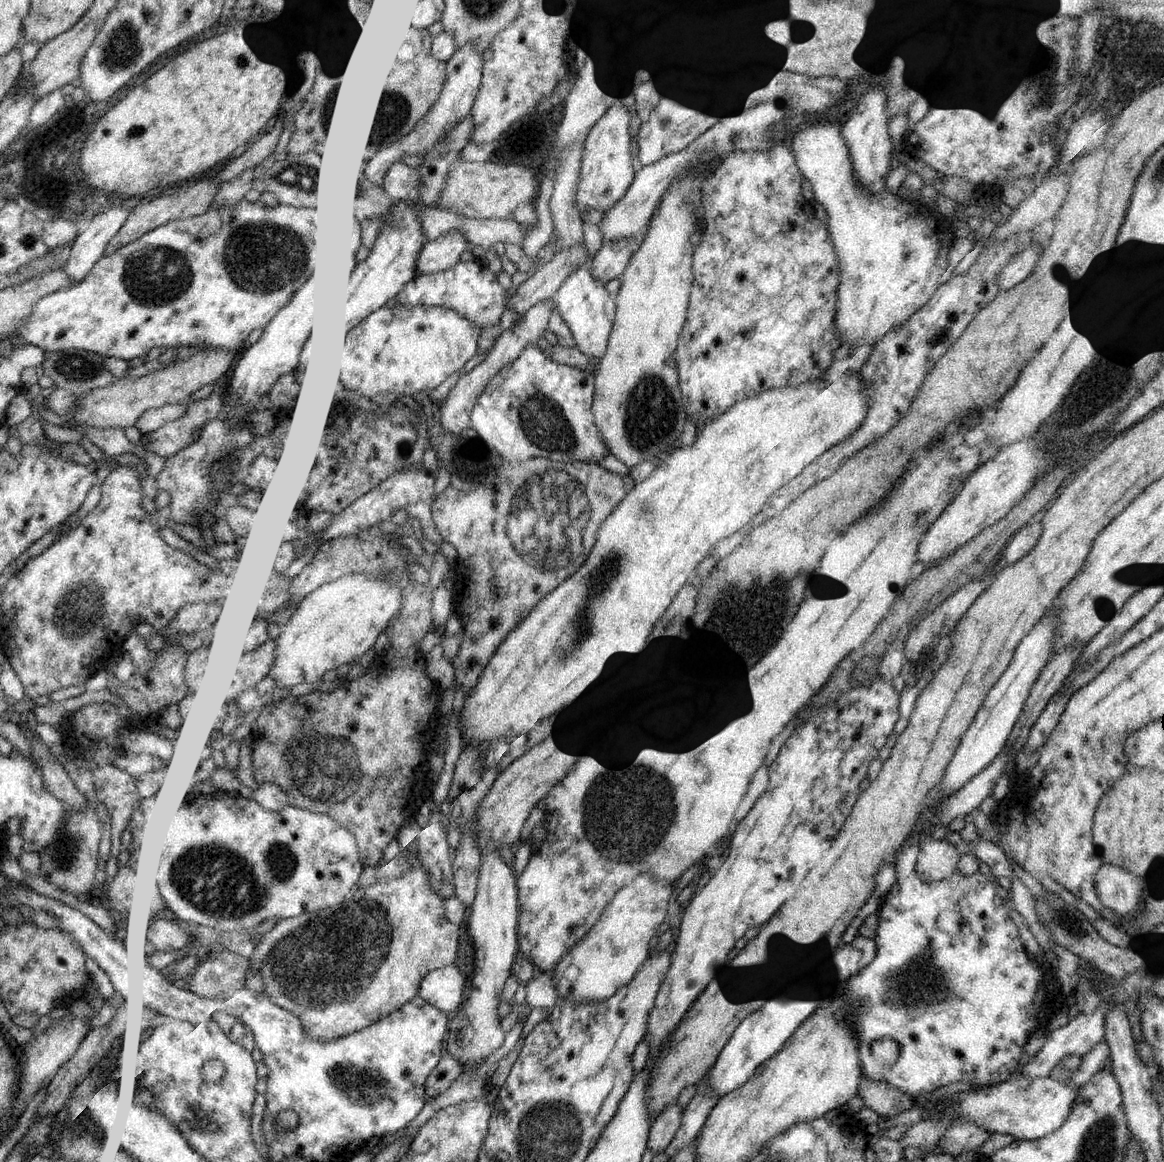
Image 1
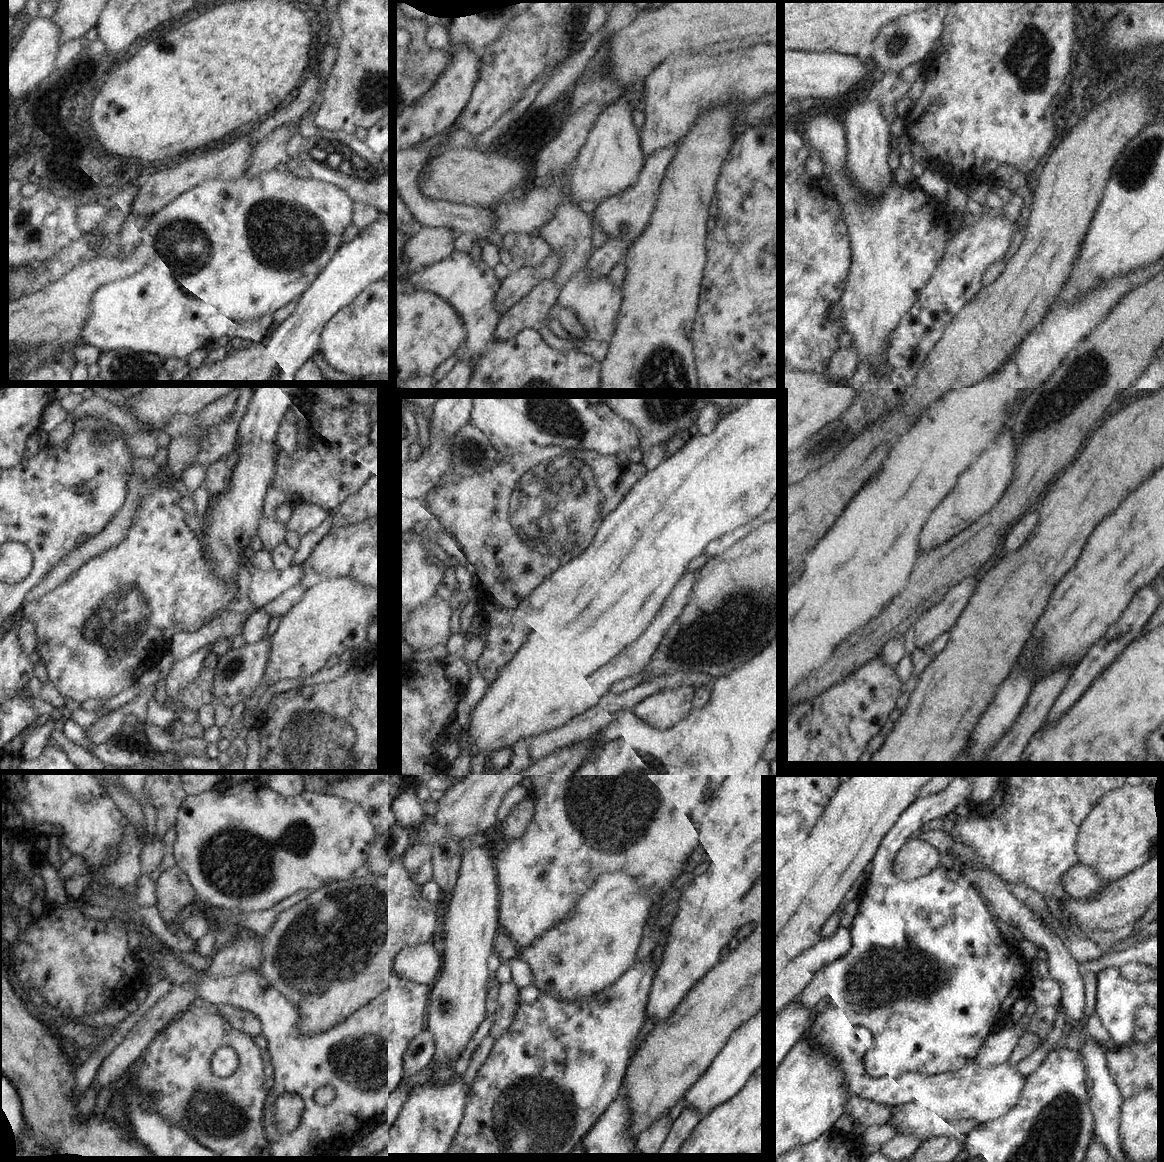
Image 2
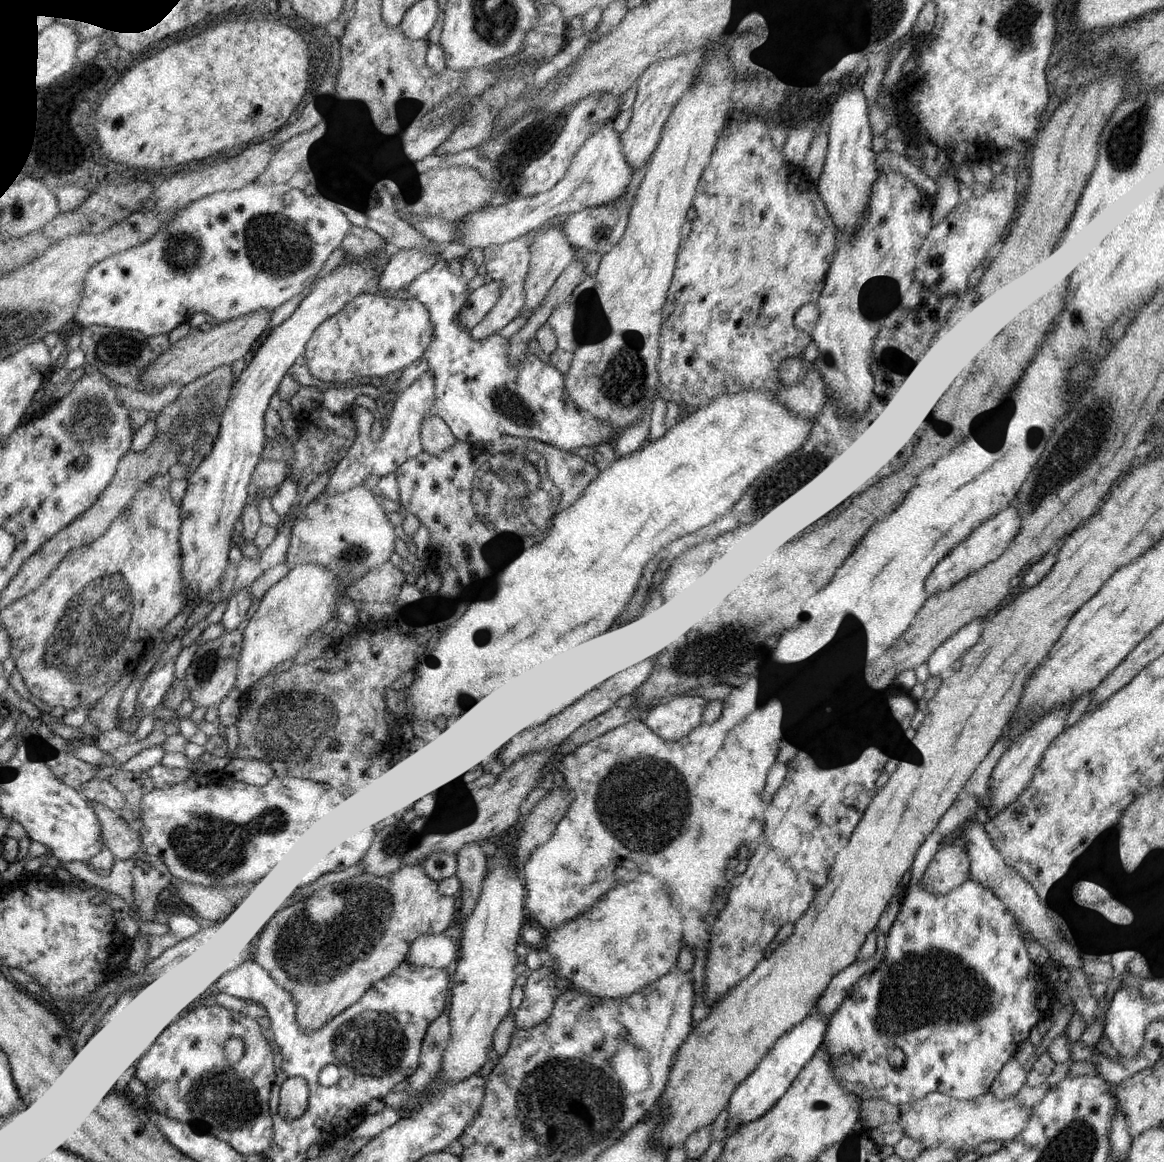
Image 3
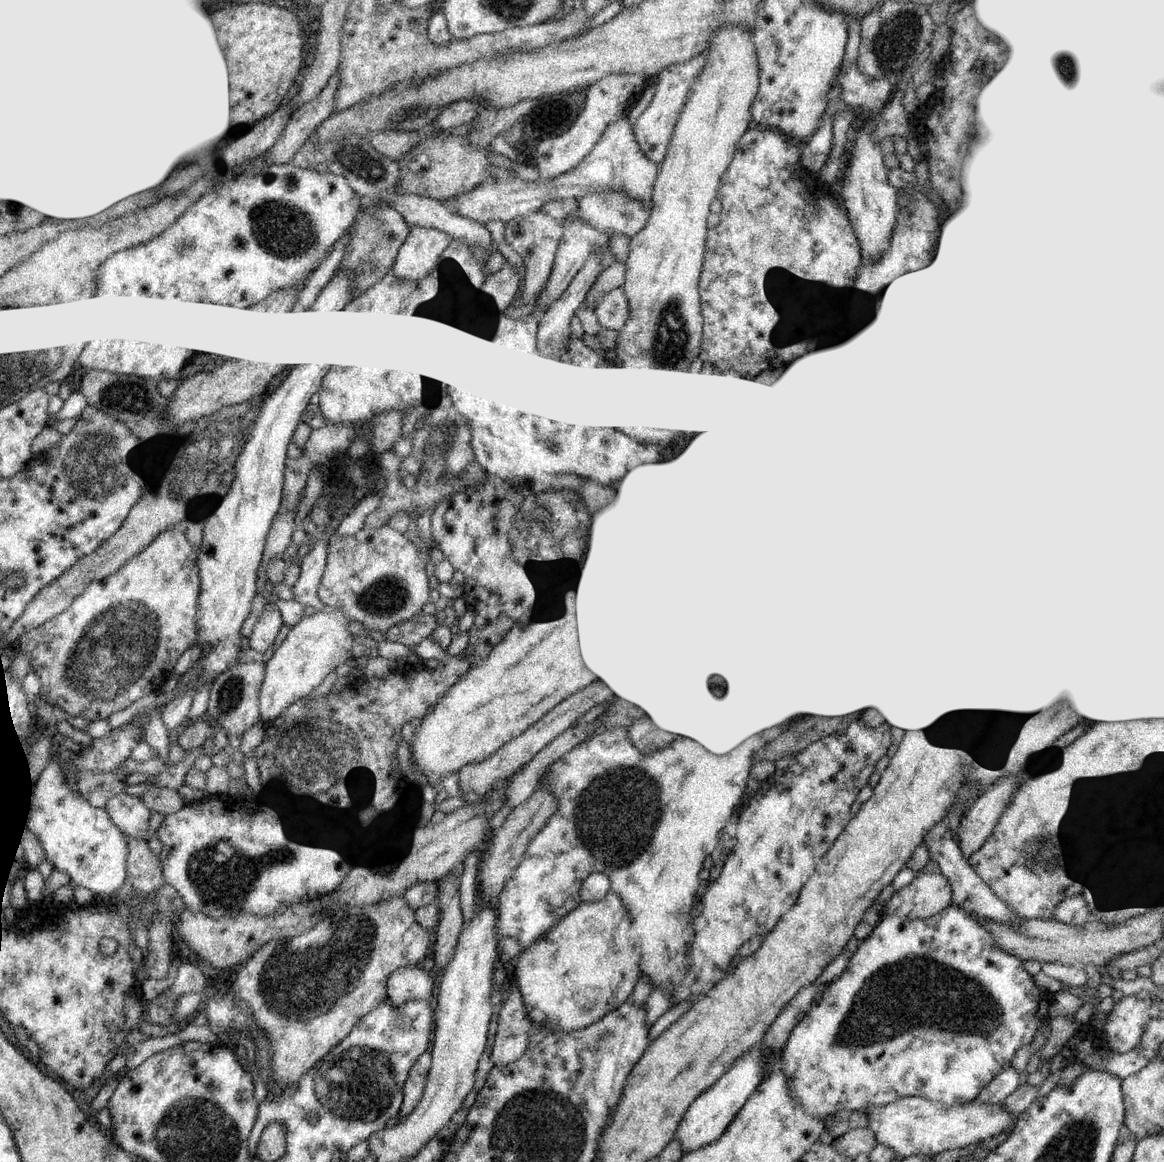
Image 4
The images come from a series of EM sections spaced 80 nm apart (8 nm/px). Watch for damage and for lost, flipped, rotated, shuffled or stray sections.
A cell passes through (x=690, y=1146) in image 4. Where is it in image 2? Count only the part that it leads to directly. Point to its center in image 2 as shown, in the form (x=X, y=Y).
(x=753, y=1044)

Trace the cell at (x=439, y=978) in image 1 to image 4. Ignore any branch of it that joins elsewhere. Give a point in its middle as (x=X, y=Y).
(x=407, y=984)

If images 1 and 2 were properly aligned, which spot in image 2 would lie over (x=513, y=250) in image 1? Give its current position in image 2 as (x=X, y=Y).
(x=512, y=236)

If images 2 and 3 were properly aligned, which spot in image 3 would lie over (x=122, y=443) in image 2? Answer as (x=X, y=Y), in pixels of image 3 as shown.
(x=116, y=416)

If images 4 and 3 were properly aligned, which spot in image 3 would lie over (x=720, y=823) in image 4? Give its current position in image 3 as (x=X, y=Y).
(x=747, y=812)

